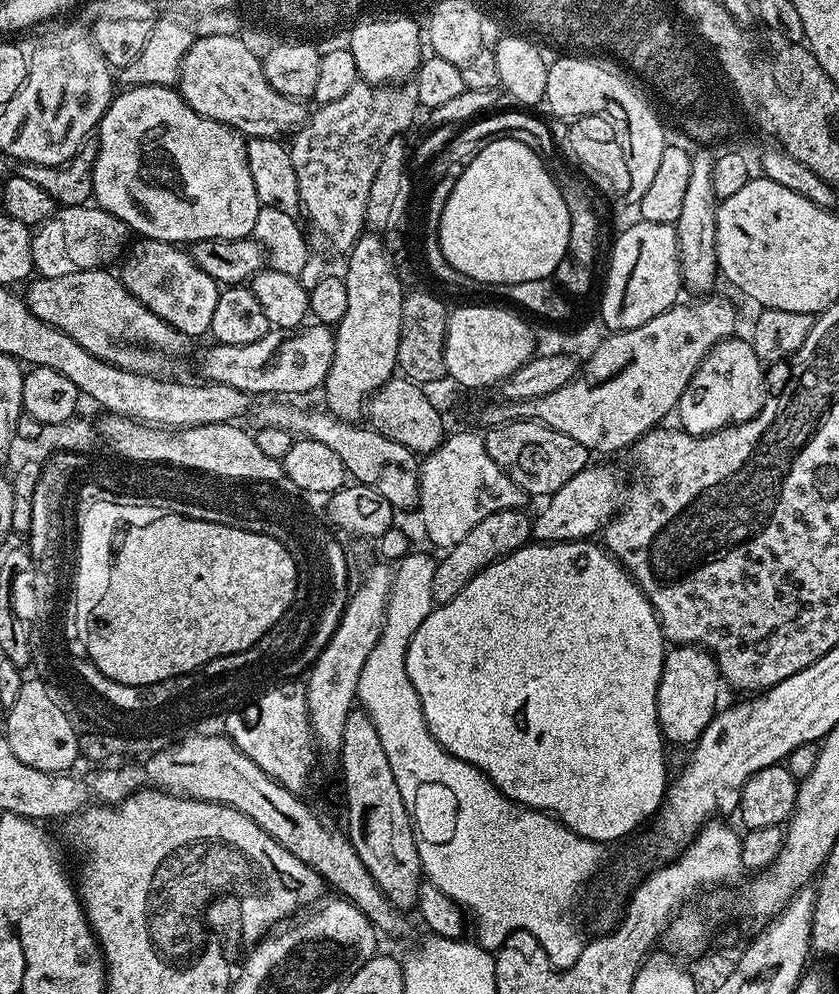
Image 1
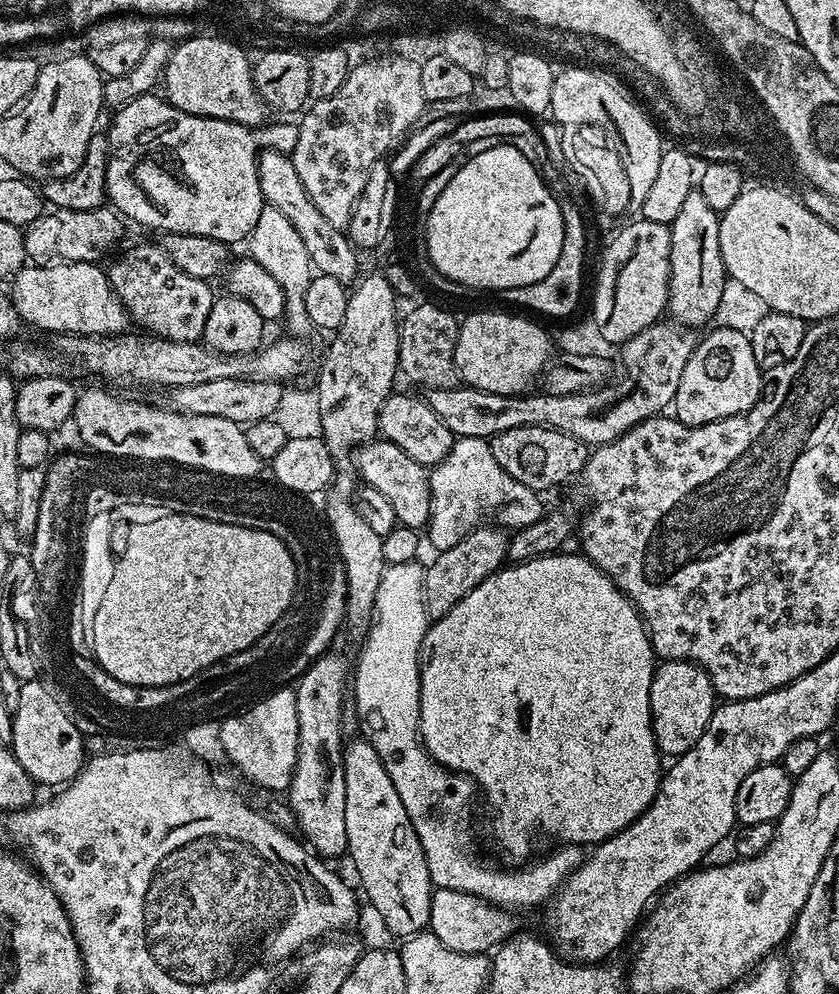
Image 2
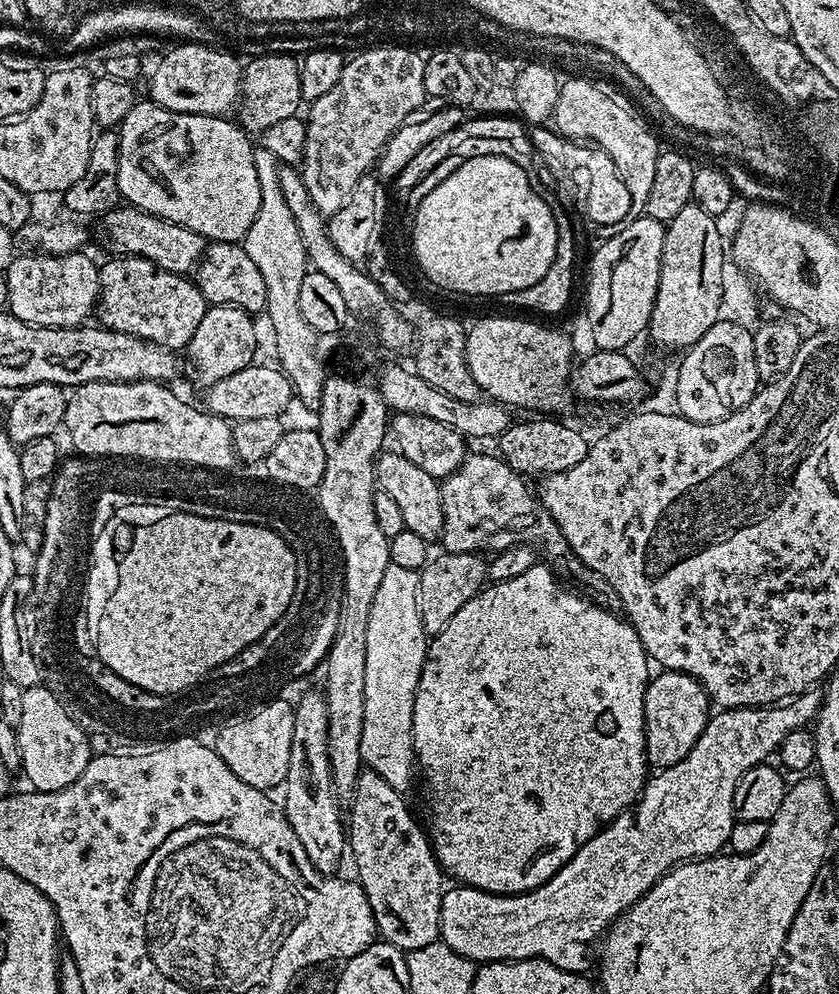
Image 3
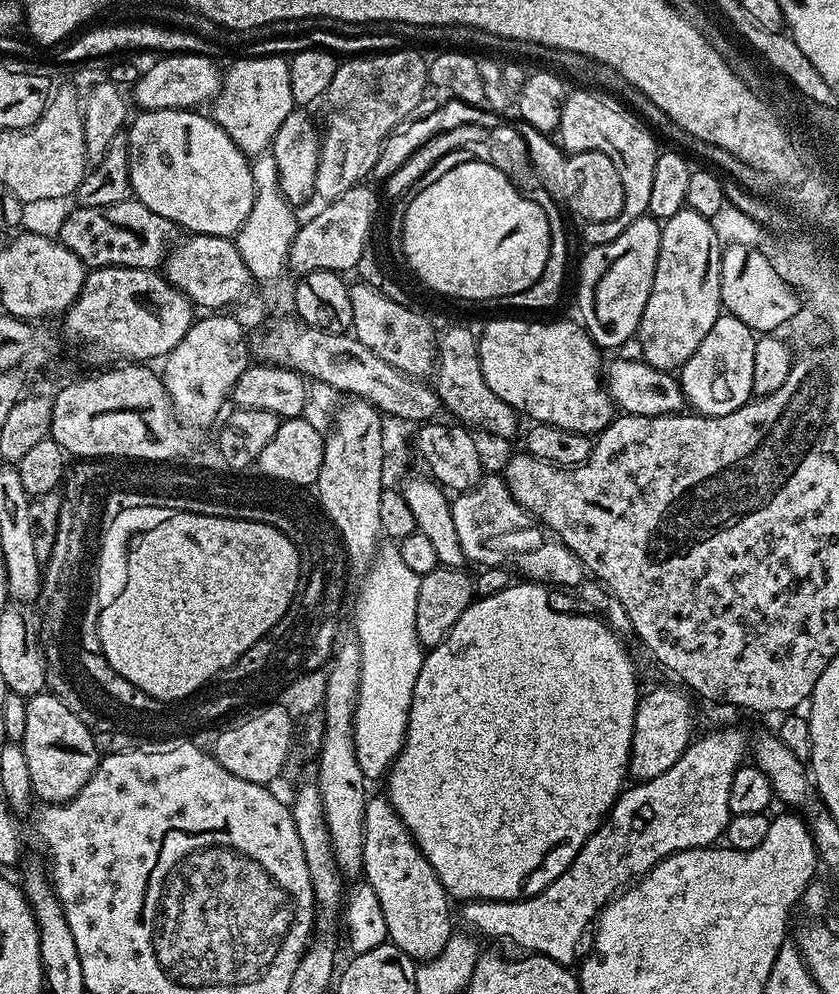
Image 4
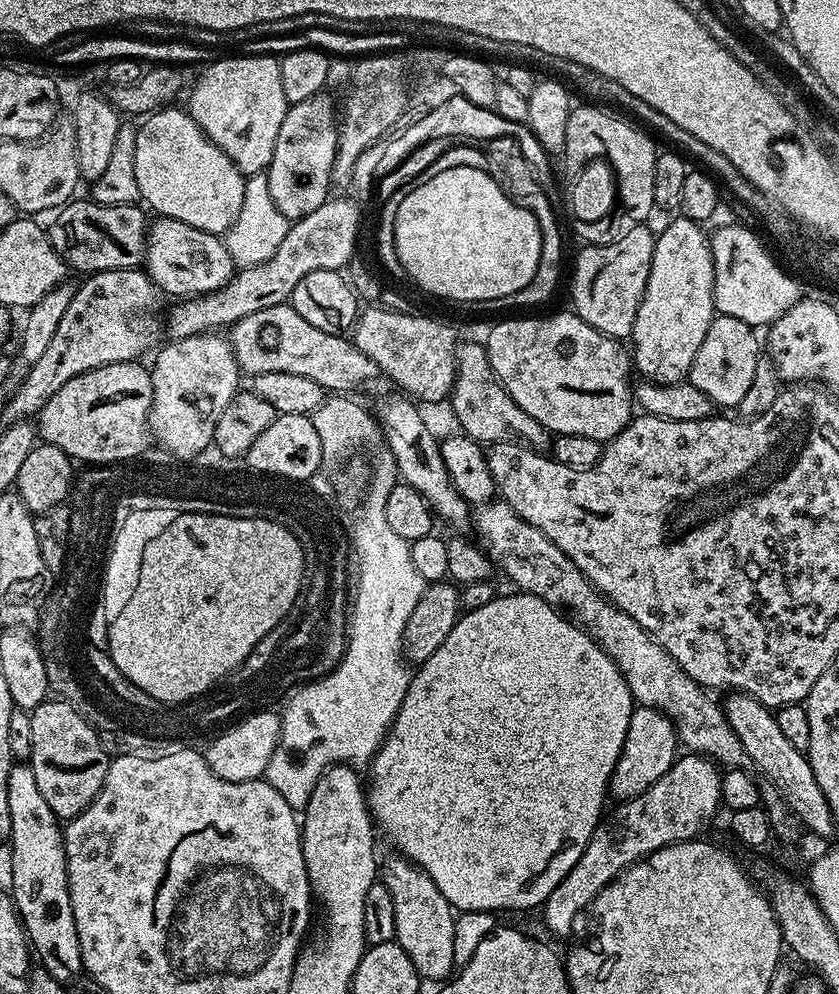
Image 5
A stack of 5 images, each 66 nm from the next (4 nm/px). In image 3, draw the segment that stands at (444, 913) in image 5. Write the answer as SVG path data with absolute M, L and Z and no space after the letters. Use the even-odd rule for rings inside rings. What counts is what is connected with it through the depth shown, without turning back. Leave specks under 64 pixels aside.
M361 771L358 782L356 783L356 790L351 793L350 796L352 809L350 809L349 812L347 809L346 812L346 844L350 849L350 860L356 863L356 872L354 872L355 879L359 880L360 885L366 890L366 898L370 898L370 910L374 910L377 933L379 933L387 943L393 944L393 946L399 948L401 952L407 954L418 950L422 946L435 944L440 940L440 907L442 906L442 898L446 891L446 884L443 884L446 876L440 864L436 861L436 854L432 851L432 842L427 831L422 827L421 821L419 824L419 822L412 817L412 812L408 809L408 804L404 799L405 797L401 792L394 790L394 786L390 786L386 782L386 778L382 778L376 772Z

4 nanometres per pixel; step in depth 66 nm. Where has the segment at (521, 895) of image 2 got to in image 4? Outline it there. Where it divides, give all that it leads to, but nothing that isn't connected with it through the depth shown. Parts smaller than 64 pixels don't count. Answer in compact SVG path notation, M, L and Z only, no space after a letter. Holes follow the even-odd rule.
M381 547L371 568L363 577L364 585L360 588L360 597L356 600L356 637L360 643L362 662L360 663L360 685L357 690L356 713L353 722L354 750L358 758L358 766L362 766L365 781L372 782L387 777L389 768L398 758L404 745L404 735L408 729L408 715L412 709L414 682L418 682L418 674L422 670L426 652L416 633L416 611L418 610L418 590L420 576L402 562L399 547Z

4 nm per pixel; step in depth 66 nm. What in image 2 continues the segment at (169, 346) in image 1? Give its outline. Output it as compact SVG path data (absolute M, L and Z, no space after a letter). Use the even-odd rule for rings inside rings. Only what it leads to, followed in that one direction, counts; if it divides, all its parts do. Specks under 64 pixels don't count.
M74 261L72 263L56 262L51 267L44 267L38 264L32 264L31 266L25 266L16 273L14 279L11 281L12 293L10 293L10 299L16 312L20 315L21 321L25 325L33 324L36 328L41 328L44 332L64 332L60 334L71 334L73 336L119 336L129 331L128 324L130 325L130 317L128 310L125 308L122 301L117 298L113 292L111 282L108 281L108 273L99 263L88 263L86 261Z

